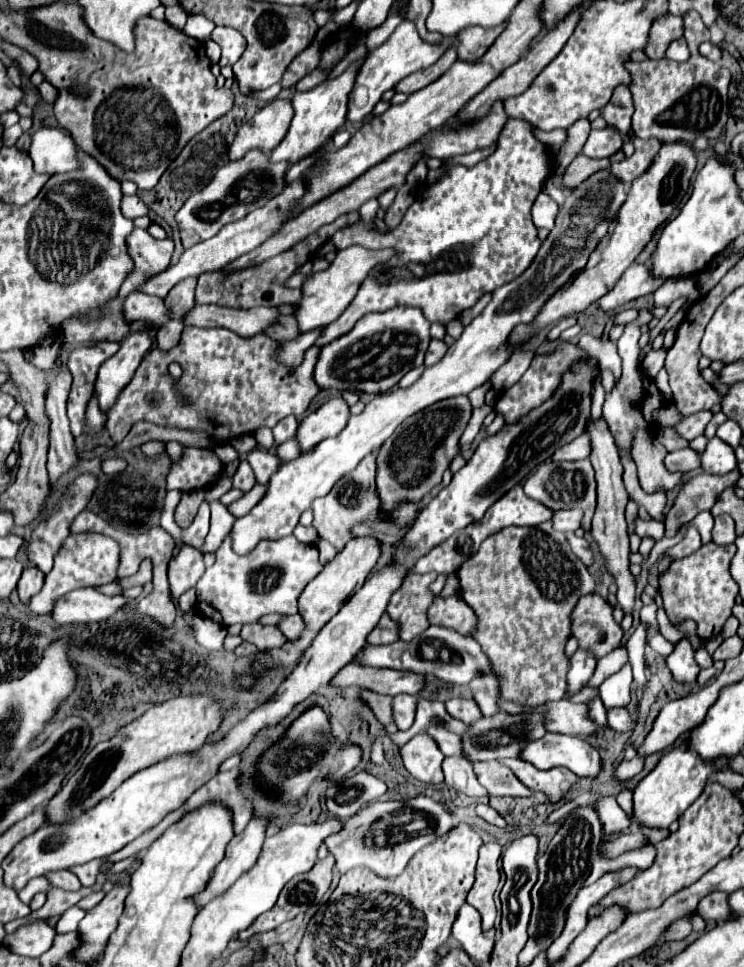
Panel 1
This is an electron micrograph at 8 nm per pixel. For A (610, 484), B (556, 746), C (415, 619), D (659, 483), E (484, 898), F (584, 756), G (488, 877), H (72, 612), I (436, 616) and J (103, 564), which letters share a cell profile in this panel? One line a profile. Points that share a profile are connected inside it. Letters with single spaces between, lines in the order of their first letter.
A
B F
C
D
E G
H
I
J

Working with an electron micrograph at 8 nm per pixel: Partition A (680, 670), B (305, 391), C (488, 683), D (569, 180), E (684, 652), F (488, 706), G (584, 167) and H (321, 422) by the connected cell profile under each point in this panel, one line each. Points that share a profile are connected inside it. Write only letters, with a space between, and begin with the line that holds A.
A E
B
C F
D G
H

